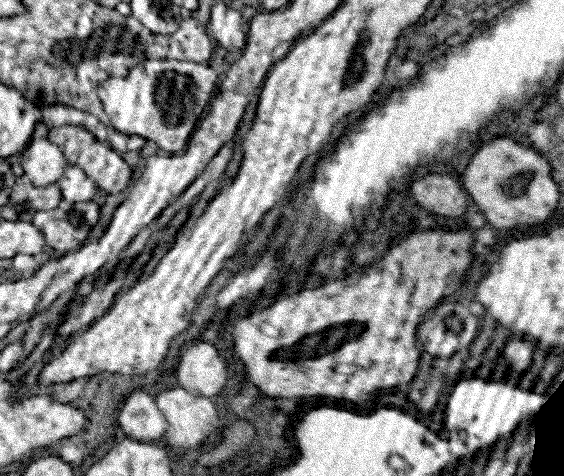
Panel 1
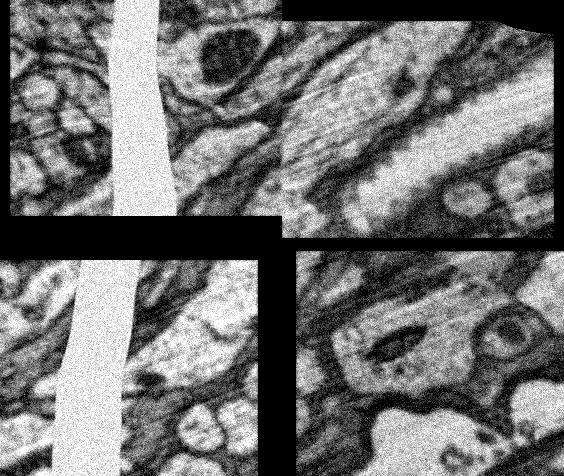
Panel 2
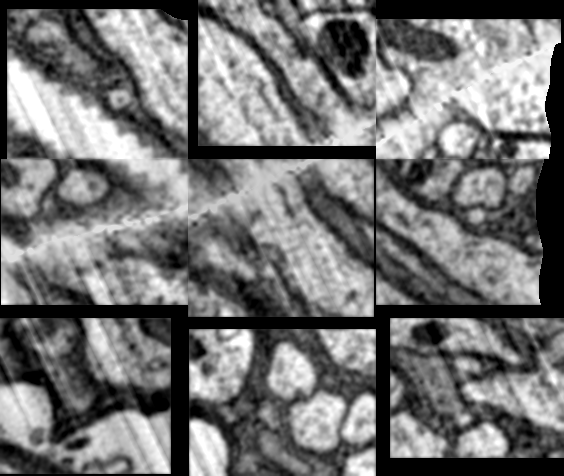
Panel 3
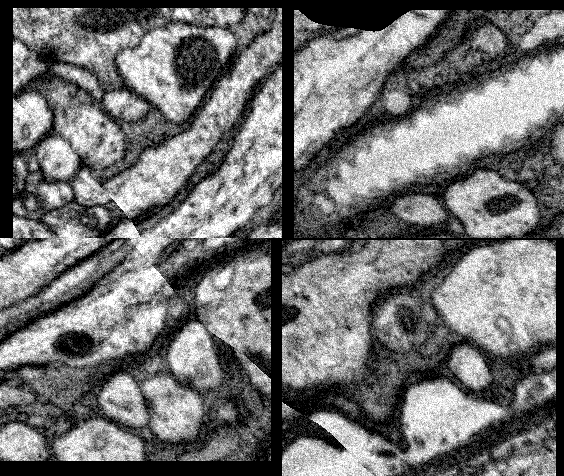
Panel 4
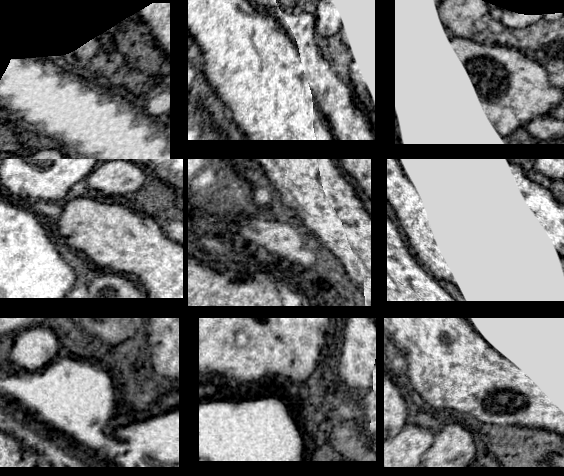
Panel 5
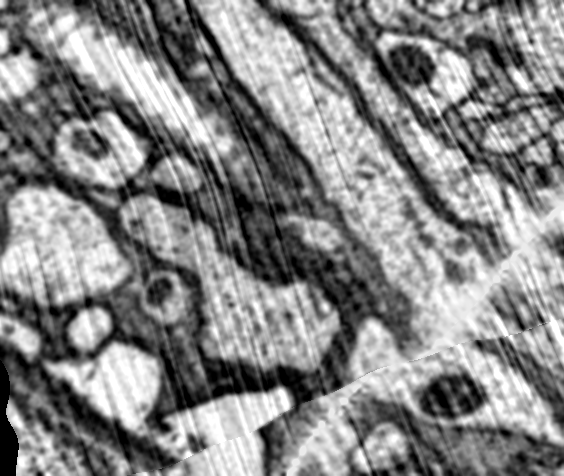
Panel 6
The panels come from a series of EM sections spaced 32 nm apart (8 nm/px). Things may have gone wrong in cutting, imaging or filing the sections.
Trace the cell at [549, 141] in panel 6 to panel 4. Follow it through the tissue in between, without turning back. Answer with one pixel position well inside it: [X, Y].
[90, 194]

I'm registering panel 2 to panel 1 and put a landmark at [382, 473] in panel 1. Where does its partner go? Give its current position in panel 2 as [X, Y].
[439, 471]

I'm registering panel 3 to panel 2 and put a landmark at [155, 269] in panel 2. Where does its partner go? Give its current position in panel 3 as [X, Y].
[381, 224]

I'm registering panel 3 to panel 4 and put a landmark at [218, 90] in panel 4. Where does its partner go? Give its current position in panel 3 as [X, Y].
[318, 70]

